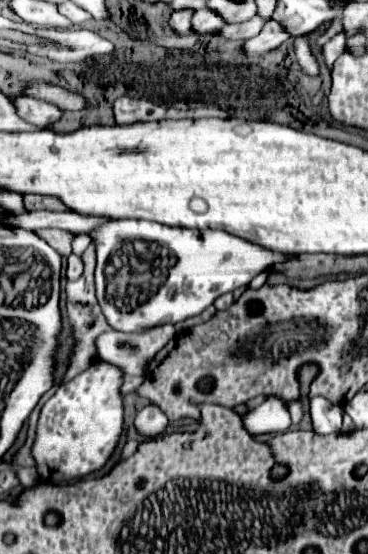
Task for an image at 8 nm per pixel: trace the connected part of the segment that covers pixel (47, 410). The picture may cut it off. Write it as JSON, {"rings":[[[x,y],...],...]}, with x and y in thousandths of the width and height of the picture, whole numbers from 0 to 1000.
{"rings":[[[261,648],[255,659],[212,681],[168,691],[120,727],[87,803],[87,825],[114,872],[201,872],[201,865],[261,854],[293,836],[321,807],[337,771],[337,720],[326,709],[332,691],[337,670],[321,659]]]}

